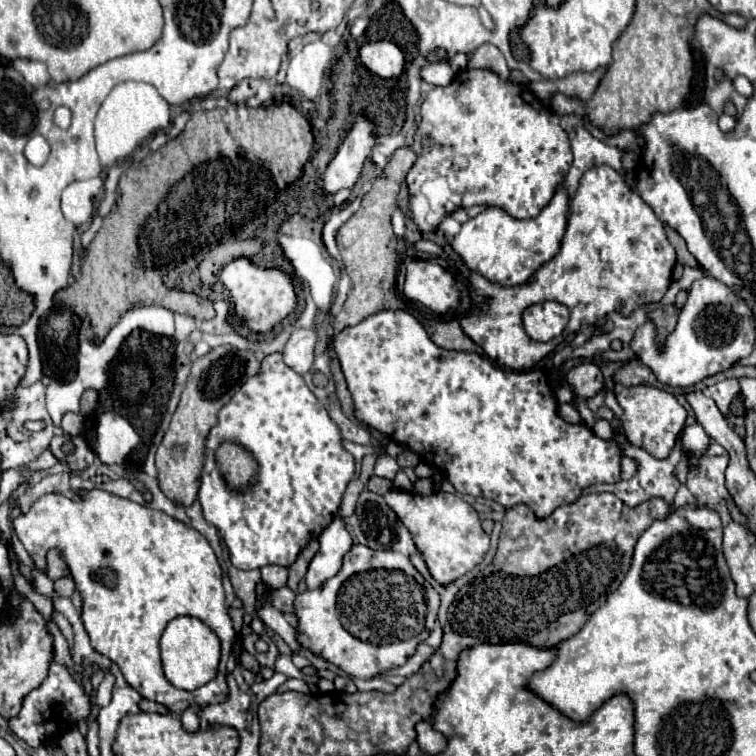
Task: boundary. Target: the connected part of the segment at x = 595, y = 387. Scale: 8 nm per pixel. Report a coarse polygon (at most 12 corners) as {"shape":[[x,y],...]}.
{"shape":[[582,362],[566,374],[570,388],[556,390],[558,402],[590,398],[604,388],[594,362]]}

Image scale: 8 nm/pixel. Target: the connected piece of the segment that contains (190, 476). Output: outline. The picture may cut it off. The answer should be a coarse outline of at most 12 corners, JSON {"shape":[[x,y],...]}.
{"shape":[[214,348],[192,364],[156,452],[166,498],[198,498],[204,442],[256,356]]}

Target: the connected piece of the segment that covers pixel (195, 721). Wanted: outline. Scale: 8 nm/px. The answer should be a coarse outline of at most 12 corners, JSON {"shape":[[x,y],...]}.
{"shape":[[200,706],[184,710],[180,720],[186,732],[198,732]]}

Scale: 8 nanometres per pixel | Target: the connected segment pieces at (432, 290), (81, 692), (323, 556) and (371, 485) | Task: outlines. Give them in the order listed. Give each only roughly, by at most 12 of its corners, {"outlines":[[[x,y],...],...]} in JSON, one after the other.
{"outlines":[[[413,259],[404,296],[444,314],[458,306],[452,275]],[[50,662],[10,730],[32,750],[90,714],[68,668]],[[340,516],[320,534],[304,578],[320,588],[342,566],[352,538]],[[372,476],[368,490],[386,494],[392,482],[386,478]]]}

